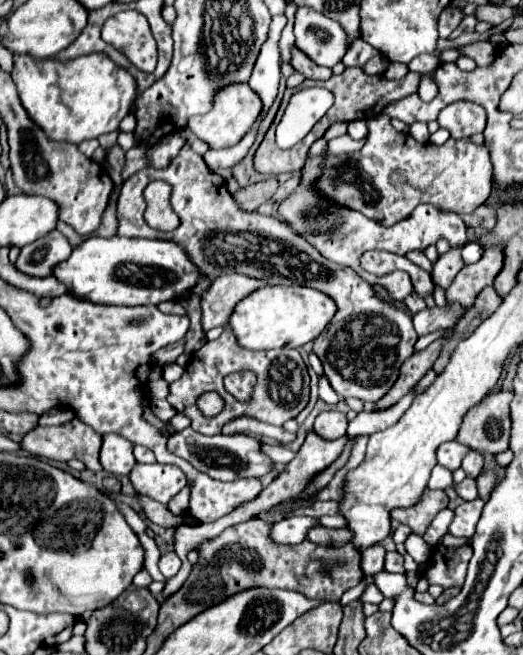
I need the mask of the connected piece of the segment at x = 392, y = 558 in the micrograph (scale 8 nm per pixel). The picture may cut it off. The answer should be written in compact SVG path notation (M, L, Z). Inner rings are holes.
M386 552L386 562L384 562L384 570L386 572L394 572L394 574L404 574L404 558L398 552Z

